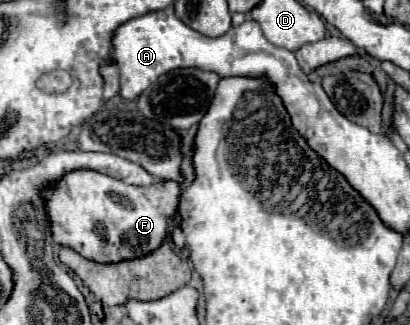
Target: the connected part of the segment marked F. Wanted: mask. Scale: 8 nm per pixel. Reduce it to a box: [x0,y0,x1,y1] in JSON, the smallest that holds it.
[44,170,180,264]

